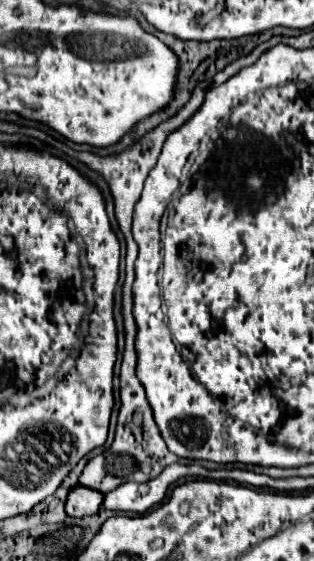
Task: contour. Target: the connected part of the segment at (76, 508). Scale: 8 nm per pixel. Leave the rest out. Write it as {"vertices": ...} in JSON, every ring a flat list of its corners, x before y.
{"vertices":[[76,485,76,487,72,487,72,491,68,493,68,499,66,499,66,515,70,515,70,517,96,515,102,505,102,499,104,499,102,493]]}

